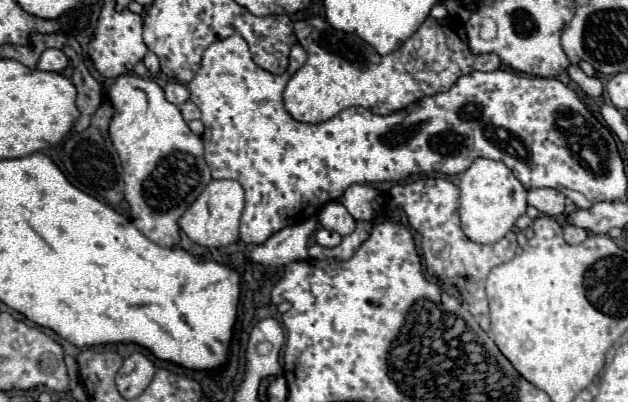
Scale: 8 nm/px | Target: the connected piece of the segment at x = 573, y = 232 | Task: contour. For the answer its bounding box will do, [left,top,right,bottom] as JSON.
[563,222,589,244]

